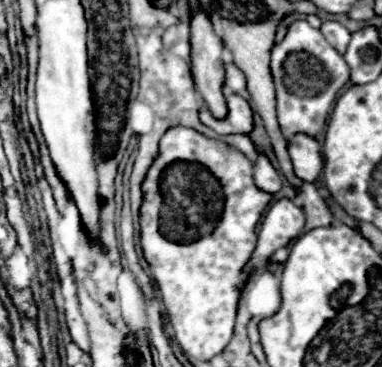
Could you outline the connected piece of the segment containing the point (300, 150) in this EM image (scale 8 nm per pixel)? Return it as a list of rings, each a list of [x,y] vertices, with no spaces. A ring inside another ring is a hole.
[[[297,133],[291,139],[289,155],[295,167],[295,173],[303,181],[315,181],[323,169],[323,157],[321,157],[321,145],[315,137]]]

